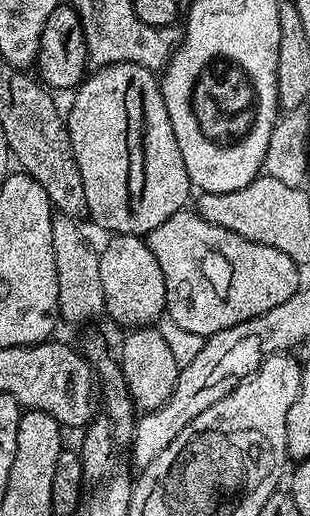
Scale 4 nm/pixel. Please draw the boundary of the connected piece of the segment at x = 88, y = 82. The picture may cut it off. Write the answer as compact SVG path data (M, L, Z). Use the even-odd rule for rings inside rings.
M111 63L107 67L92 70L80 82L79 86L74 88L71 97L71 112L66 112L65 120L68 139L72 147L72 157L76 159L77 169L81 175L81 183L84 186L90 222L93 221L97 226L104 227L107 233L145 237L157 225L161 225L161 221L169 221L169 217L173 217L178 211L182 211L188 206L187 198L190 197L191 191L193 192L193 184L189 173L185 169L185 157L181 157L181 145L177 145L177 133L173 133L173 125L169 121L169 109L165 109L163 88L156 72L136 63Z

